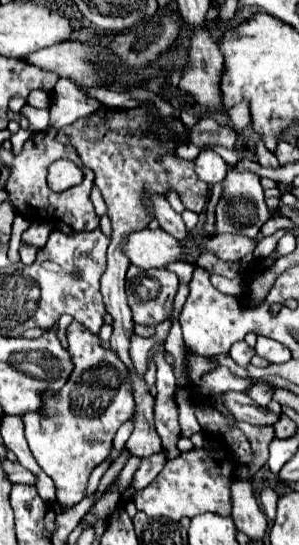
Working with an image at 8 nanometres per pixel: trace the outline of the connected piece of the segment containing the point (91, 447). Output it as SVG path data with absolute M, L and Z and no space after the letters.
M79 321L67 327L67 351L73 363L71 377L59 393L47 397L43 415L25 413L23 423L33 457L59 489L59 503L63 503L63 507L73 507L85 497L93 469L109 457L117 429L131 419L135 397L129 369L119 361L119 355L103 347L101 337L83 329Z

